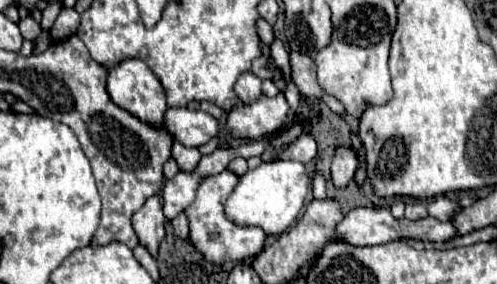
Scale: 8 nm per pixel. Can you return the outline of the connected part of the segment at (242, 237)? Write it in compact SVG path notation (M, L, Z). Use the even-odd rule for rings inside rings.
M225 169L219 175L211 175L201 181L195 201L185 209L189 223L191 223L191 233L189 233L191 243L195 245L195 249L199 253L203 253L213 263L253 259L255 255L259 255L265 249L267 233L261 227L237 225L231 219L227 219L227 215L225 215L225 201L233 193L237 183L239 183L239 177L229 169Z

